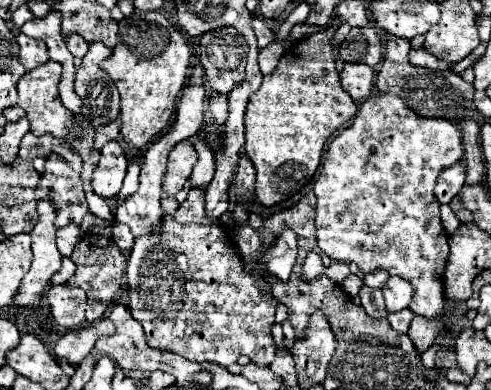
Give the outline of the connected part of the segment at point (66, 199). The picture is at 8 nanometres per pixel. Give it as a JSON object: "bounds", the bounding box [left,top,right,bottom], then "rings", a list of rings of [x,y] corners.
{"bounds":[36,153,90,227],"rings":[[[52,153],[46,159],[46,169],[36,187],[36,199],[52,199],[58,211],[56,227],[82,225],[82,219],[90,213],[84,197],[80,173],[76,173],[66,159]]]}

